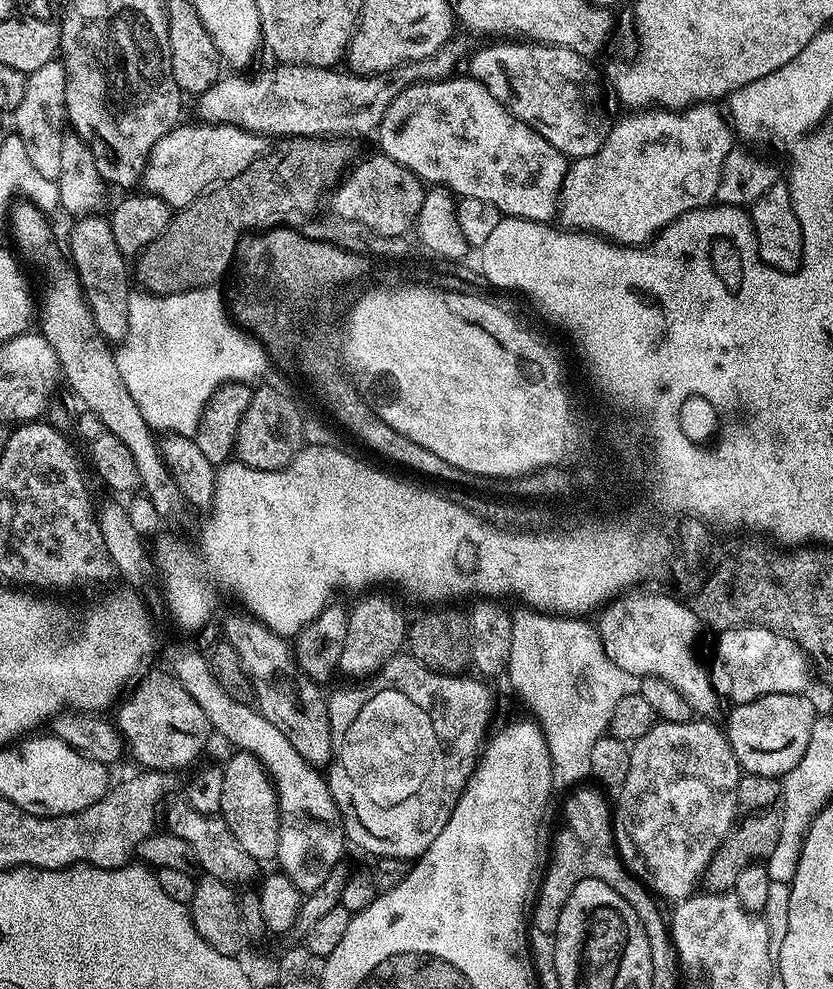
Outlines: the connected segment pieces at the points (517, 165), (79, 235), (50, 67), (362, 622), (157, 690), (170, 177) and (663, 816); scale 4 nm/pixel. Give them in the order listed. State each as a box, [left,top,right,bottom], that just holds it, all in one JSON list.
[[379,78,569,221],[66,214,129,342],[15,59,68,181],[339,594,407,678],[114,671,210,774],[143,123,261,210],[620,718,742,838]]

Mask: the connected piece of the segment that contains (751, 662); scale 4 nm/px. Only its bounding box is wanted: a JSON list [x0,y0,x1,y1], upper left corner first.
[710,628,809,705]

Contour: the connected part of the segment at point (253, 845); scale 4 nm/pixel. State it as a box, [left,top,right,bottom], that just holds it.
[220,750,280,862]

